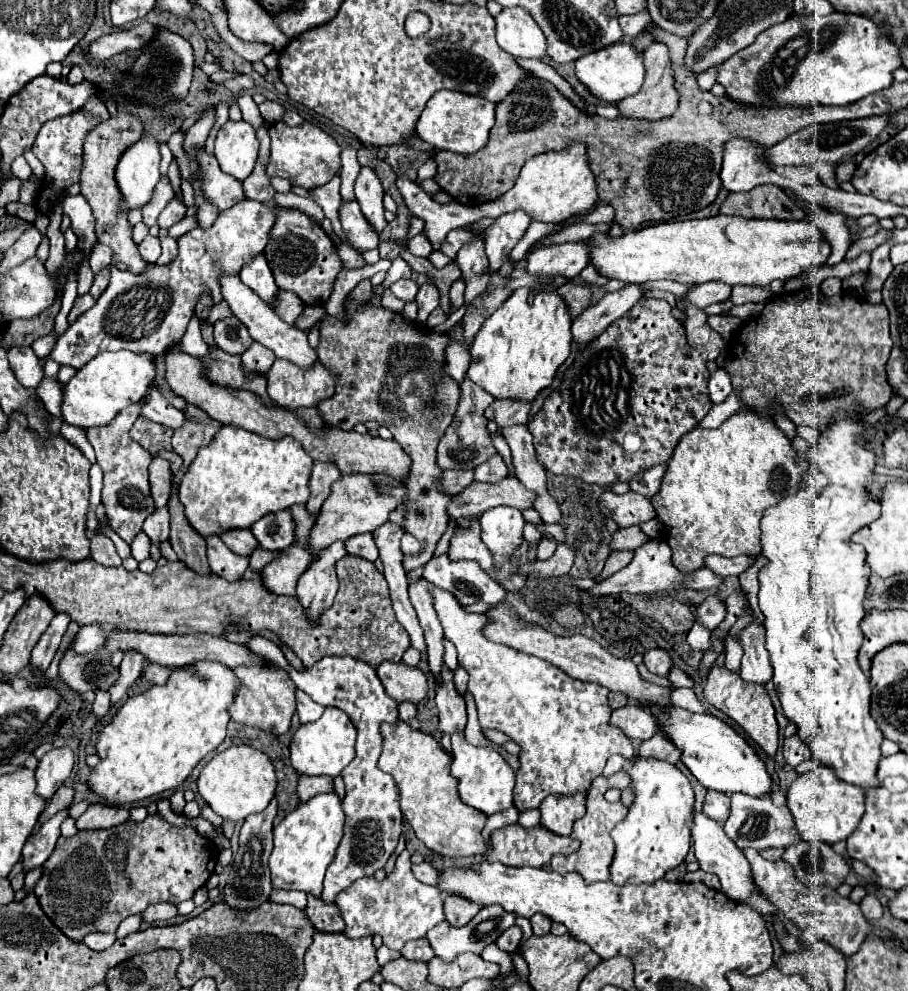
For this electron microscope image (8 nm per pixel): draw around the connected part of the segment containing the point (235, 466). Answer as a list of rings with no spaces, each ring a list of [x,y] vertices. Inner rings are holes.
[[[221,426],[217,436],[213,438],[213,442],[207,448],[199,450],[197,458],[189,466],[189,472],[183,476],[181,486],[179,486],[179,502],[183,504],[187,522],[203,538],[213,536],[213,534],[219,536],[223,530],[251,528],[265,514],[279,512],[279,510],[291,508],[293,504],[307,502],[307,498],[309,498],[307,482],[311,476],[311,466],[313,466],[311,456],[291,436],[285,436],[281,440],[267,440],[267,438],[247,432],[243,428]]]

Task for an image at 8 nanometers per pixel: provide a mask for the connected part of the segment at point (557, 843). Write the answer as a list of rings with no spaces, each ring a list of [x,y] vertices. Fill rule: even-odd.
[[[513,824],[501,830],[495,830],[489,838],[491,852],[487,854],[487,862],[501,862],[505,866],[531,866],[531,868],[543,868],[551,856],[555,854],[573,854],[579,848],[579,842],[569,836],[557,836],[543,826],[535,826],[531,830]]]

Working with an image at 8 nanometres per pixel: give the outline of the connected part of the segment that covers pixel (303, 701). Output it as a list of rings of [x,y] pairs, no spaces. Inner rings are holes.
[[[297,690],[297,716],[301,720],[301,724],[305,722],[315,722],[321,714],[323,714],[323,706],[319,706],[317,702],[311,700],[309,694],[305,694],[303,690]]]

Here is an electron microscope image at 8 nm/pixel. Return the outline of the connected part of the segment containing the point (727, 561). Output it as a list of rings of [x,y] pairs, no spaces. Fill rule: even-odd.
[[[713,554],[705,560],[707,568],[711,568],[713,572],[723,574],[723,576],[739,576],[751,564],[753,564],[753,558],[749,554],[741,554],[741,556],[735,556],[735,558],[723,558],[723,556]]]

